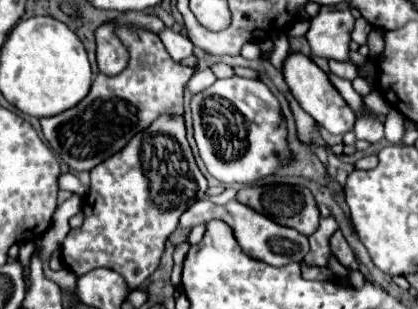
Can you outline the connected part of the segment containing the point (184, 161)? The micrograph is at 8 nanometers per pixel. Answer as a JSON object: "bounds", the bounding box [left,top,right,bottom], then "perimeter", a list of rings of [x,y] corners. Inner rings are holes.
{"bounds":[61,116,207,290],"perimeter":[[[159,116],[159,120],[151,122],[151,128],[147,128],[147,132],[135,134],[133,140],[129,140],[127,148],[115,152],[115,156],[109,156],[107,160],[103,160],[103,164],[97,164],[91,170],[89,192],[83,198],[85,220],[79,228],[69,230],[61,244],[63,266],[69,266],[75,276],[83,276],[99,266],[111,268],[123,274],[129,284],[129,290],[135,290],[159,266],[165,240],[179,226],[179,216],[191,204],[205,198],[205,192],[207,178],[195,164],[191,146],[185,138],[183,116]]]}

